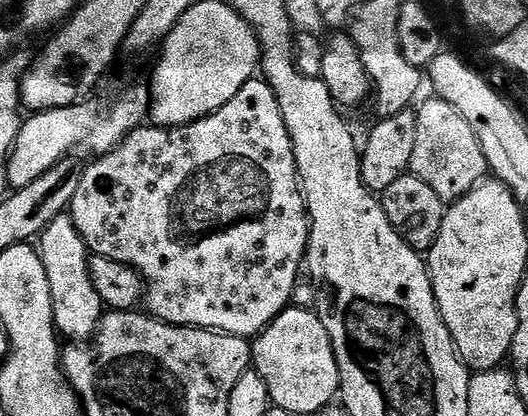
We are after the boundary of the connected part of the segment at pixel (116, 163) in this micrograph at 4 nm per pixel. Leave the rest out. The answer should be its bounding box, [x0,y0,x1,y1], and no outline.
[69,78,311,338]

